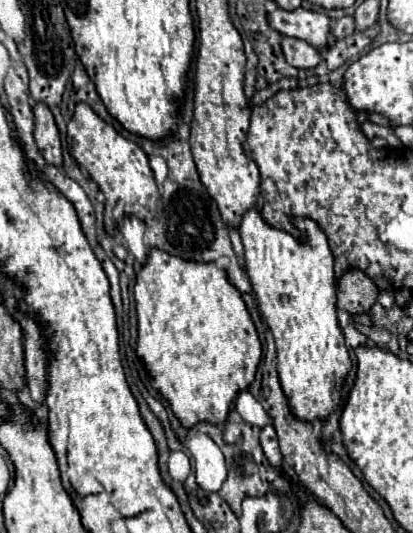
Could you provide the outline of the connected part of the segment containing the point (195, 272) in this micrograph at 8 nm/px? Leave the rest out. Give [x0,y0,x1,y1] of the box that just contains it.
[135,250,261,430]

